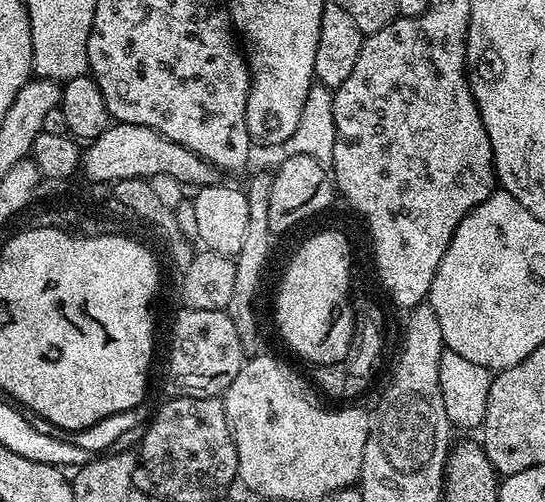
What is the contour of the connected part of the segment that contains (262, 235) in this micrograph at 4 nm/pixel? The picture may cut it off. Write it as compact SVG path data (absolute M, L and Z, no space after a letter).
M255 174L245 185L245 193L249 200L249 224L245 227L245 240L241 240L241 252L233 257L237 276L233 283L233 297L229 299L226 311L229 320L233 320L233 328L237 328L237 336L241 340L244 351L256 349L255 341L259 338L259 326L255 323L255 293L259 290L259 281L263 278L263 269L271 258L271 241L273 235L269 228L269 188L271 174Z

